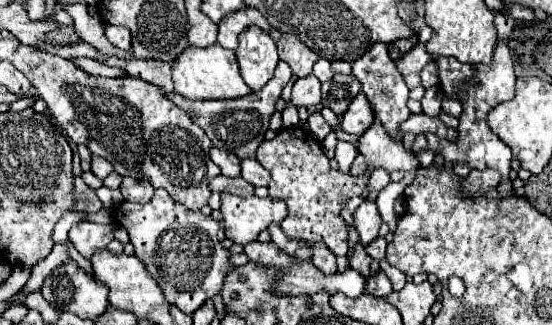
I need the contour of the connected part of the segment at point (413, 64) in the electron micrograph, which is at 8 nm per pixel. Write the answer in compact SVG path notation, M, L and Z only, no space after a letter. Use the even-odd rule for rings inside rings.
M423 44L413 46L407 54L403 54L401 58L395 60L397 70L399 70L403 76L413 74L413 72L421 72L421 68L423 68L425 64L429 64L429 62L431 62L431 54L425 50Z

